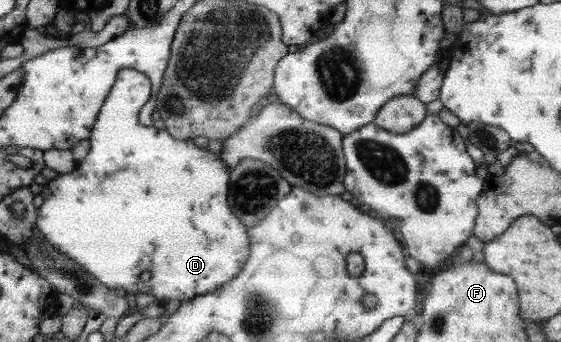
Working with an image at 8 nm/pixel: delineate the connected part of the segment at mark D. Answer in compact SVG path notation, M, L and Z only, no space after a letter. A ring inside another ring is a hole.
M122 69L116 73L116 80L105 98L101 109L97 115L97 120L91 128L89 143L90 148L85 159L76 164L76 168L71 173L59 174L56 178L49 180L48 188L51 190L51 197L45 199L38 207L36 227L37 232L42 234L48 243L59 249L61 253L67 255L75 263L81 265L87 272L92 273L103 285L109 289L124 293L146 293L156 297L157 300L165 300L169 303L188 300L189 298L209 293L223 285L226 281L231 281L249 259L249 236L247 227L237 219L231 209L227 207L227 193L229 193L229 172L230 168L220 158L220 153L215 154L207 147L201 148L191 142L191 139L177 141L169 135L167 130L163 131L152 127L145 127L138 121L139 110L150 98L150 79L134 69ZM149 271L151 279L141 281L141 273Z

